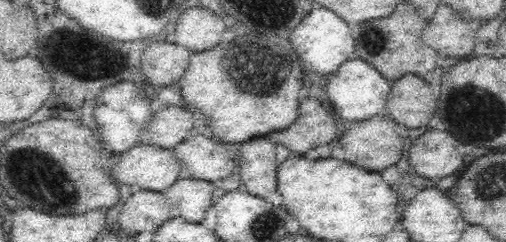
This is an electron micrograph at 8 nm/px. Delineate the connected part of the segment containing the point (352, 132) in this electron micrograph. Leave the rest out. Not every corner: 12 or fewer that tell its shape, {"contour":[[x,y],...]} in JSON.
{"contour":[[387,113],[352,123],[338,139],[345,160],[380,171],[401,159]]}

